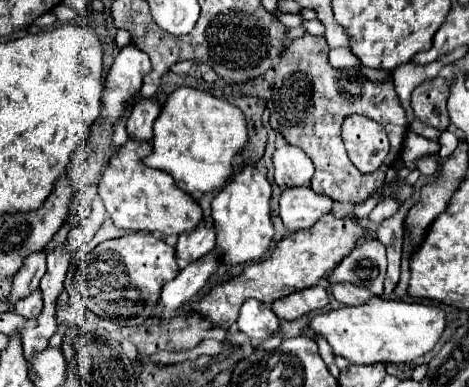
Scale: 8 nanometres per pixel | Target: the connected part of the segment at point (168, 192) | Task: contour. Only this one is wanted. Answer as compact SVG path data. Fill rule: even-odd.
M155 98L137 100L131 118L127 120L127 132L133 138L129 138L123 146L119 146L117 154L109 160L107 170L103 172L101 182L97 186L97 192L117 228L127 228L137 232L145 230L145 232L161 234L165 238L169 234L181 234L193 230L203 218L203 212L201 206L189 194L179 190L171 174L163 170L147 168L141 162L141 158L151 152L151 142L147 140L153 138L153 122L157 114L161 114L161 104Z

